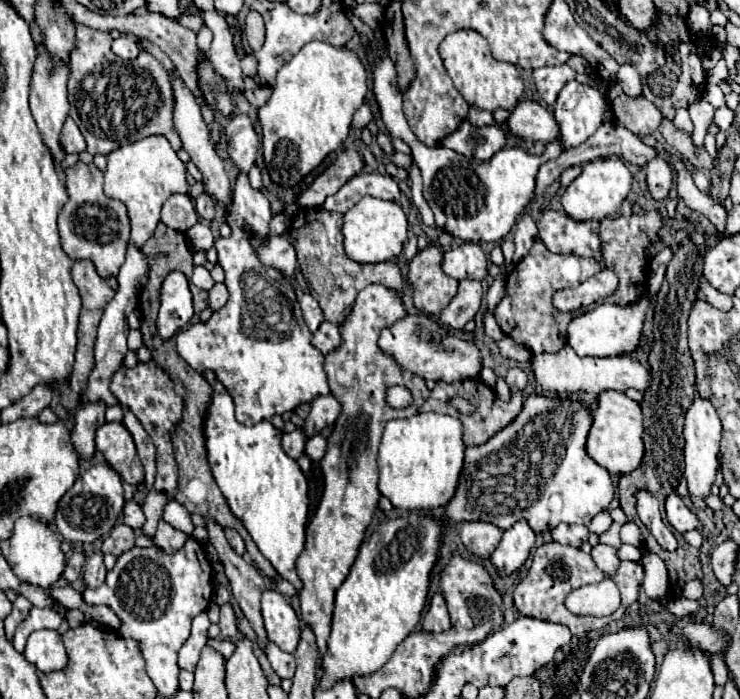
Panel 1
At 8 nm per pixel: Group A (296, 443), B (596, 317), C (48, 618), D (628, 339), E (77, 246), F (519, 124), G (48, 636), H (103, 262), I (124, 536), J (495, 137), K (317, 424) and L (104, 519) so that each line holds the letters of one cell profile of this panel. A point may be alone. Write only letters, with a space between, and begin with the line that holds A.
A
B D
C
E H
F
G
I
J
K
L

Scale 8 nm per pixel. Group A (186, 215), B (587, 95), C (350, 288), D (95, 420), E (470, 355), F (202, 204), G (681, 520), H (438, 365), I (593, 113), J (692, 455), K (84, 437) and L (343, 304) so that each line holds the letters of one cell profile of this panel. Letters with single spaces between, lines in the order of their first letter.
A
B I
C L
D K
E H
F
G
J

